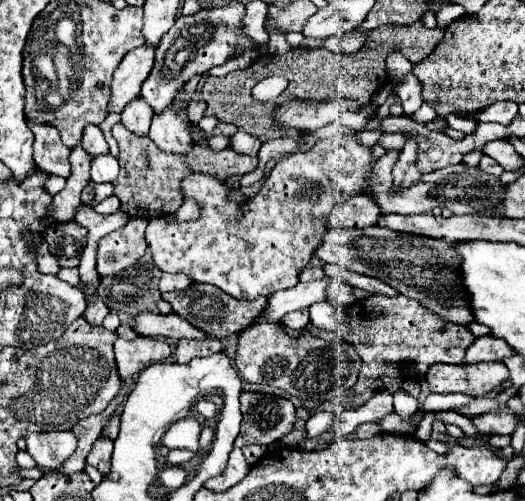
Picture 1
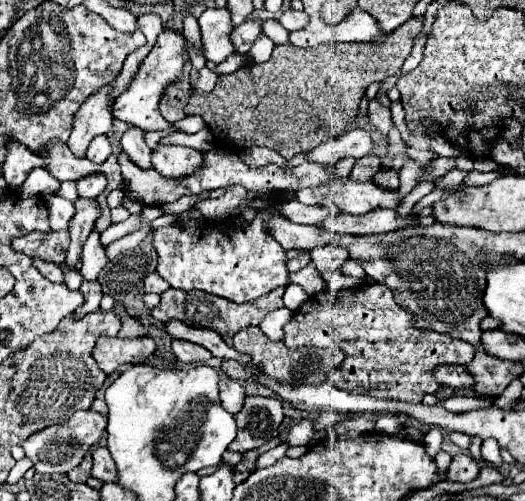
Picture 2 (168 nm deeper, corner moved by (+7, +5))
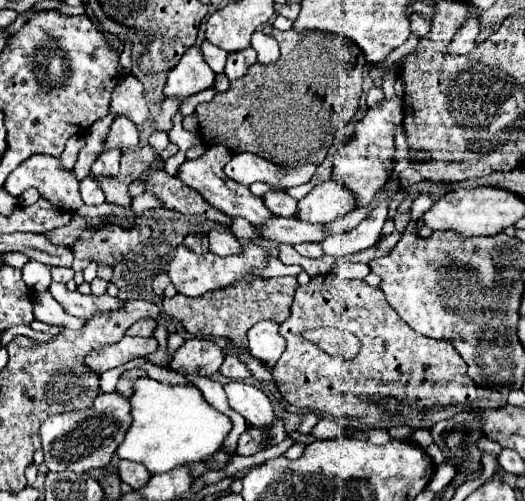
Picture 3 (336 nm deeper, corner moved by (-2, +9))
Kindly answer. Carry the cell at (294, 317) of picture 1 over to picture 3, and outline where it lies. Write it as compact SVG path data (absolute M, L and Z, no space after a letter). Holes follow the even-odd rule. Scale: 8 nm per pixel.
M263 320L255 324L247 332L247 336L249 336L247 350L259 360L263 360L267 366L275 366L285 350L285 338L279 332L279 324L273 320Z

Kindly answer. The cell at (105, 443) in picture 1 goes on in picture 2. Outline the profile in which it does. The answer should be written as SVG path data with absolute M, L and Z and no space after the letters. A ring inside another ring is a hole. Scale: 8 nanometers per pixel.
M98 446L92 454L94 458L94 466L92 466L92 476L102 480L102 482L114 482L116 480L116 466L114 466L114 460L108 452L108 448L102 448Z

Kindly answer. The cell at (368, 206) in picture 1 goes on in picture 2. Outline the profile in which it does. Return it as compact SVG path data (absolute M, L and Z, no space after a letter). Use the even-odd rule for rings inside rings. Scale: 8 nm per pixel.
M298 200L292 202L282 202L280 204L280 214L286 220L292 220L294 224L316 224L324 222L332 212L328 208L314 208L314 206L304 206Z

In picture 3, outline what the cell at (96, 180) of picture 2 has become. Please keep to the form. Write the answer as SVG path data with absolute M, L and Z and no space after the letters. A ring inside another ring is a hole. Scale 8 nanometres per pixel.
M89 176L81 182L81 198L85 204L93 204L93 206L99 206L105 202L105 194L97 186L97 182L91 180Z

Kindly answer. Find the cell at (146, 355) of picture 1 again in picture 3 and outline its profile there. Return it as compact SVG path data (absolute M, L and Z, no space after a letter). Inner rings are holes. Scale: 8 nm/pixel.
M125 336L123 340L103 346L99 350L89 352L89 356L85 358L85 362L97 372L103 374L111 368L123 366L133 358L139 356L149 356L151 352L157 350L157 340L155 338L133 338L133 336Z

